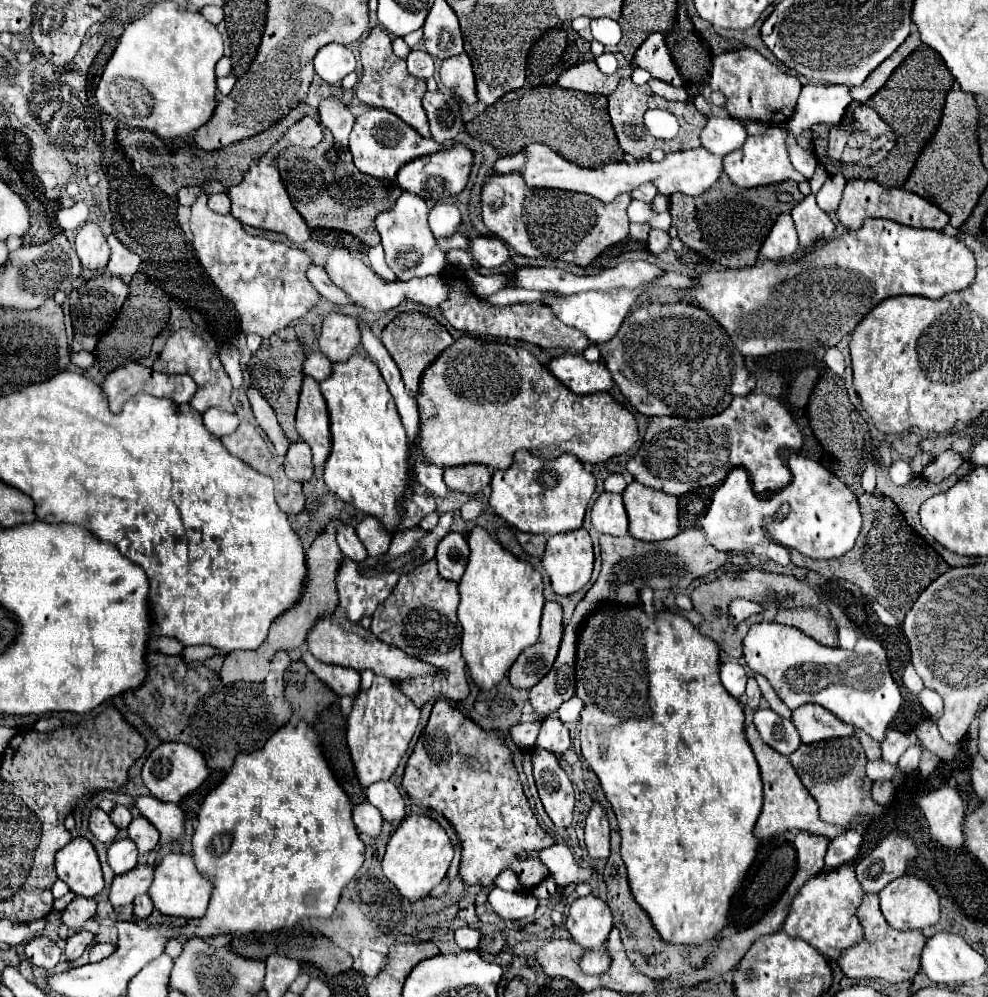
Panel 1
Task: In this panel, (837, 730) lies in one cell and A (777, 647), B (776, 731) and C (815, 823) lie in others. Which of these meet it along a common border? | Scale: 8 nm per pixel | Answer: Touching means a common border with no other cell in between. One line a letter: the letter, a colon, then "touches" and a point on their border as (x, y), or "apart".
A: touches (827, 710)
B: touches (797, 730)
C: apart

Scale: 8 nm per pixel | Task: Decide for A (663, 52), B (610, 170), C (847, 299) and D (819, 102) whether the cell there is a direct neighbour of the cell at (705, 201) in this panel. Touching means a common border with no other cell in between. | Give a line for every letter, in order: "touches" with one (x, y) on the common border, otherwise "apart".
A: apart
B: touches (698, 194)
C: touches (742, 267)
D: apart

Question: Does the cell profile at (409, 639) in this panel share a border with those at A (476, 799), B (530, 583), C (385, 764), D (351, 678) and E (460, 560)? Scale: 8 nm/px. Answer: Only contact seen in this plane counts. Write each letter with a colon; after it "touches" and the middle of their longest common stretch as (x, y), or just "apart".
A: touches (447, 699)
B: touches (461, 629)
C: touches (407, 695)
D: apart
E: touches (440, 574)

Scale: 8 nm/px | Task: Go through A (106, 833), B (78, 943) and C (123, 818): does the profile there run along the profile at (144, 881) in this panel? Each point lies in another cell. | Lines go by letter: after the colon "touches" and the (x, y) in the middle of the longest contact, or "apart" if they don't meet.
A: apart
B: apart
C: apart

